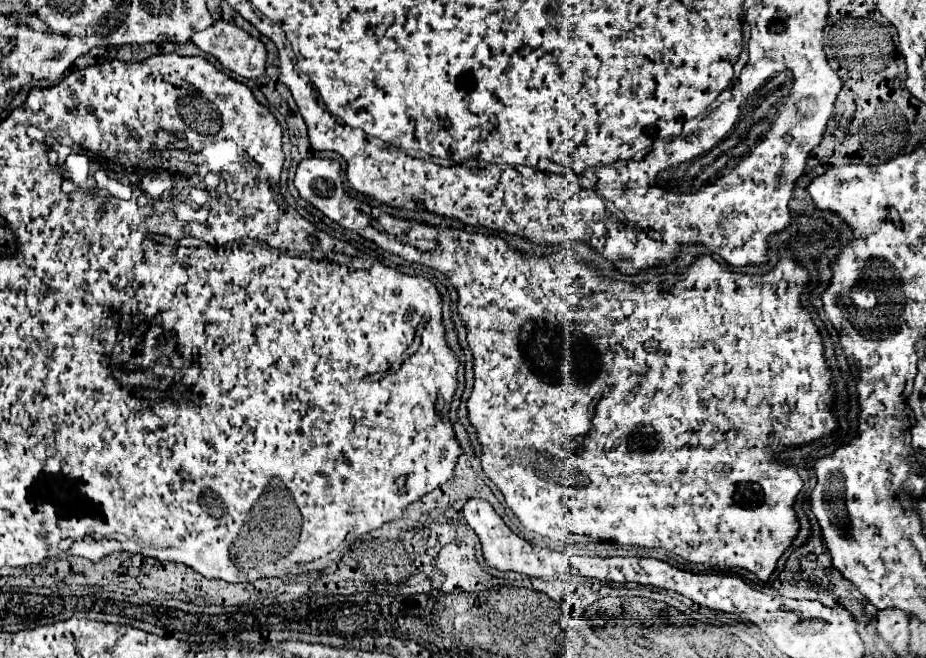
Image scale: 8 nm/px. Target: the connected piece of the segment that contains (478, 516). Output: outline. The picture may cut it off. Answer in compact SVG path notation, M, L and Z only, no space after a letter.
M478 498L468 500L466 506L464 506L464 518L466 518L468 526L478 534L478 538L482 542L484 560L486 560L486 564L490 568L496 568L500 572L518 572L518 574L538 576L540 578L540 572L542 572L542 552L534 550L526 540L516 536L504 524L504 520L494 512L494 508L486 500L478 500Z

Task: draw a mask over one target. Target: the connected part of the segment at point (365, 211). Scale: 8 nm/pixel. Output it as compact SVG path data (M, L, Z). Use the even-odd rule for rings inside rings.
M302 160L296 168L294 186L300 198L310 202L314 208L318 208L330 220L338 222L342 228L358 232L362 238L378 244L384 252L396 254L408 262L424 264L448 276L448 280L458 292L458 314L466 324L466 340L474 358L474 390L466 406L468 420L476 428L478 442L482 446L482 470L504 494L508 508L514 512L514 516L522 522L524 528L560 542L566 542L566 538L576 534L588 536L592 540L608 540L626 546L662 548L688 562L748 570L756 574L762 582L770 578L778 558L790 548L794 536L798 534L800 524L792 504L798 492L802 490L802 480L798 480L796 470L772 462L772 456L778 450L782 450L778 444L810 442L832 434L838 426L836 416L832 414L836 400L832 388L832 374L824 360L822 338L810 314L804 312L798 302L798 294L804 290L810 276L798 262L792 260L792 254L786 248L780 254L778 266L764 276L736 274L724 268L724 264L712 260L710 256L702 256L690 266L690 270L684 271L684 280L672 282L668 287L668 282L656 280L636 286L628 282L612 282L600 278L594 268L582 264L576 256L568 254L568 248L562 248L558 254L552 254L548 258L534 258L508 248L506 242L496 236L466 234L464 230L434 228L418 224L414 220L392 218L384 212L378 212L378 208L374 206L346 196L340 180L338 160Z

